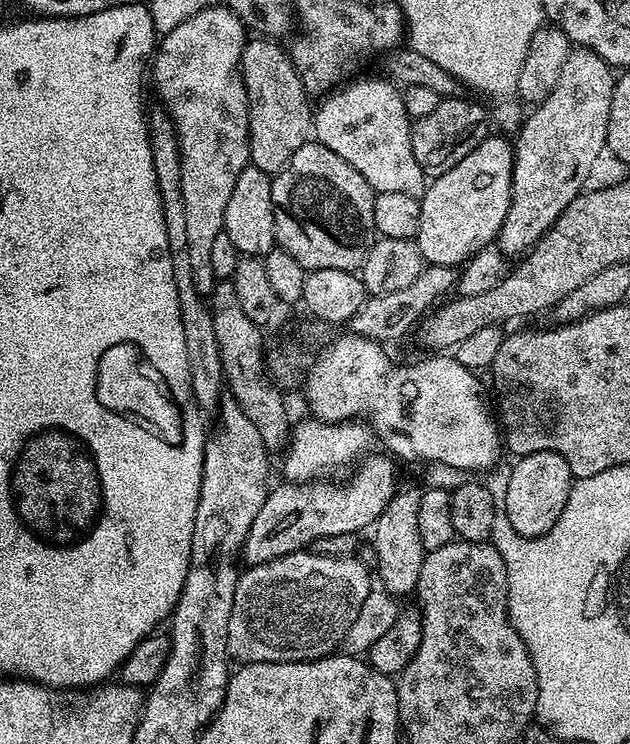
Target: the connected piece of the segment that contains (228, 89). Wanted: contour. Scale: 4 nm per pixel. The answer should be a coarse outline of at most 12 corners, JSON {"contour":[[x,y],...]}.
{"contour":[[209,6],[150,64],[180,143],[186,268],[211,293],[250,164],[243,22]]}

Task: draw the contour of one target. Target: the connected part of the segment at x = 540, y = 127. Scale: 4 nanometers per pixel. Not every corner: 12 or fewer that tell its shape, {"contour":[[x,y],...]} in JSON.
{"contour":[[523,117],[501,253],[519,258],[585,191],[600,120]]}

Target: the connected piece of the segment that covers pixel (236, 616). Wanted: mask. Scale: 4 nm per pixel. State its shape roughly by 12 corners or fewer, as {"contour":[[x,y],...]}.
{"contour":[[305,550],[231,589],[237,665],[333,655],[373,591],[360,558]]}

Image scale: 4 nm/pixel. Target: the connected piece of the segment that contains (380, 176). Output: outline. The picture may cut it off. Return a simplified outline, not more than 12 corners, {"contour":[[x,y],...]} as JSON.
{"contour":[[387,78],[314,108],[314,136],[376,192],[425,195],[413,121]]}

